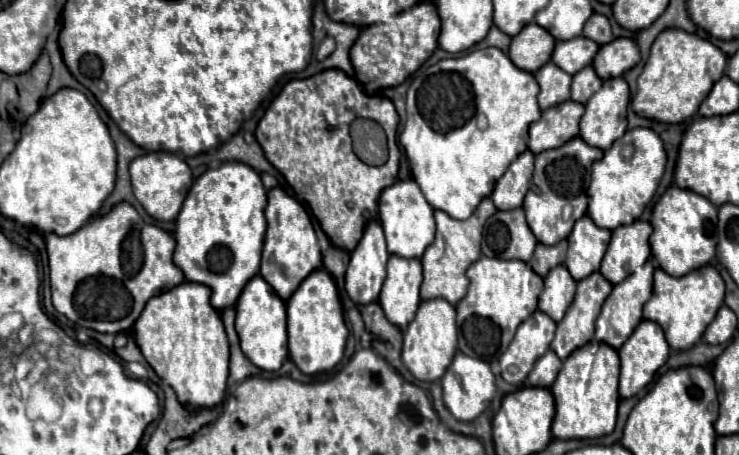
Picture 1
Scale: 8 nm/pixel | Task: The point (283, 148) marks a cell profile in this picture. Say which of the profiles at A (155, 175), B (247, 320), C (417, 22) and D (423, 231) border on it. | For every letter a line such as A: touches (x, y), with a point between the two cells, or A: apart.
A: apart
B: apart
C: touches (363, 88)
D: touches (386, 187)

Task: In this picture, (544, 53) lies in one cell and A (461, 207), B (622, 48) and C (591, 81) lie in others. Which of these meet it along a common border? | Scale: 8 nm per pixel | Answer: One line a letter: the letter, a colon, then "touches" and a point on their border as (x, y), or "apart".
A: touches (516, 65)
B: apart
C: apart

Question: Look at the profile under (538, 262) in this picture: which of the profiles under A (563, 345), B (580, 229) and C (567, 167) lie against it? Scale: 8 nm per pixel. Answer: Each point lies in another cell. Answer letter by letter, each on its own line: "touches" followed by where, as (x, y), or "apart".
A: apart
B: touches (566, 251)
C: touches (552, 244)

